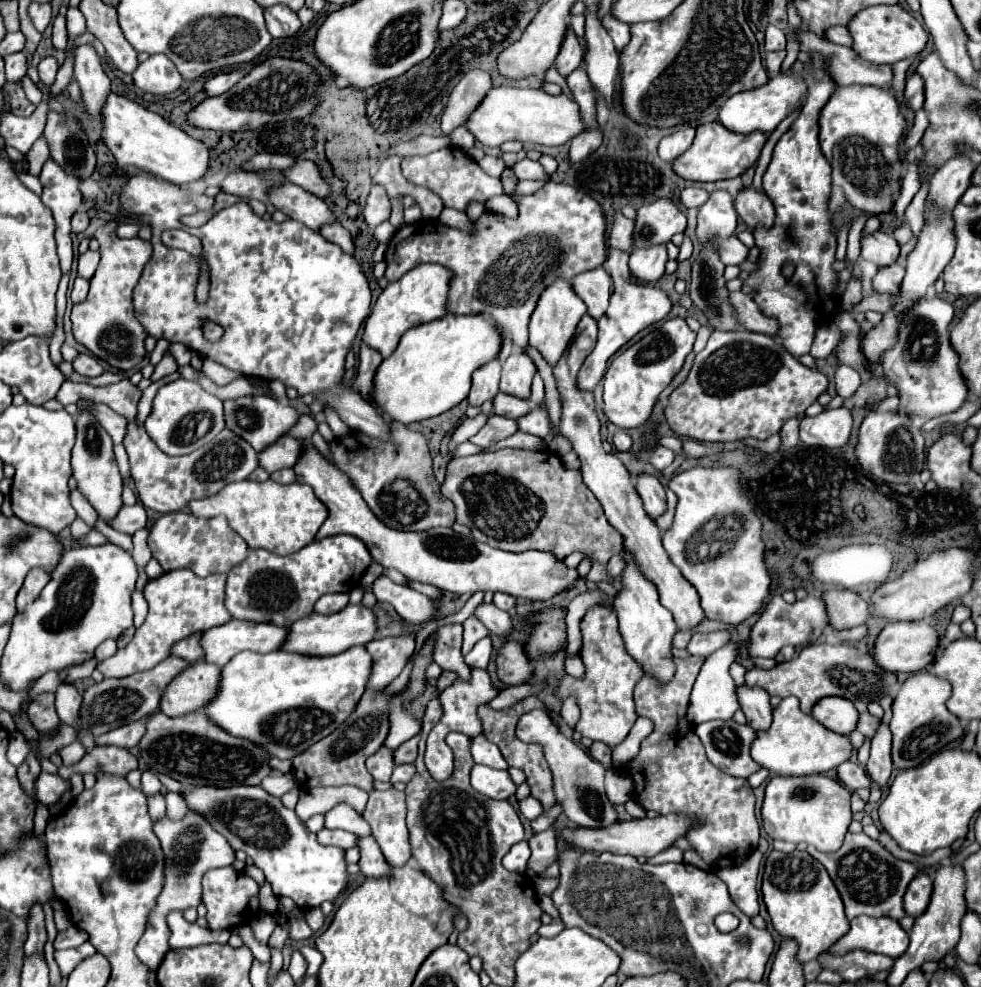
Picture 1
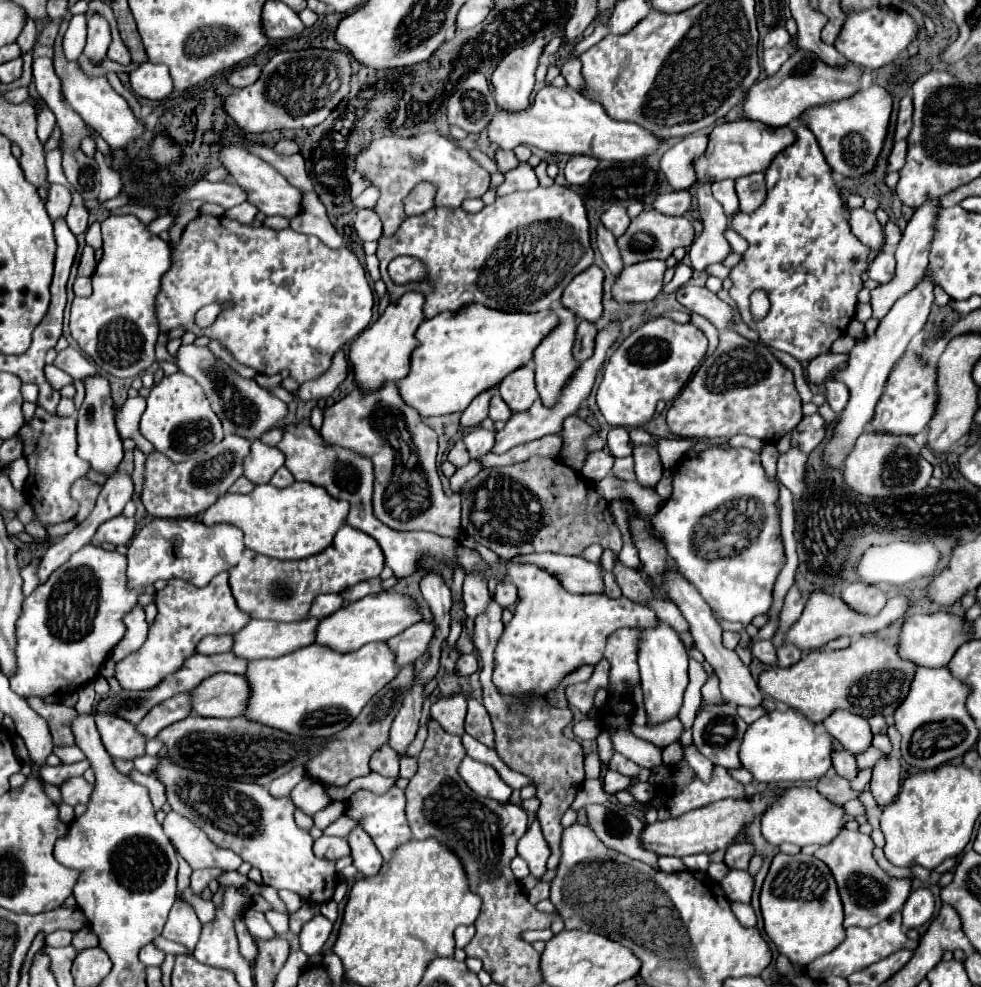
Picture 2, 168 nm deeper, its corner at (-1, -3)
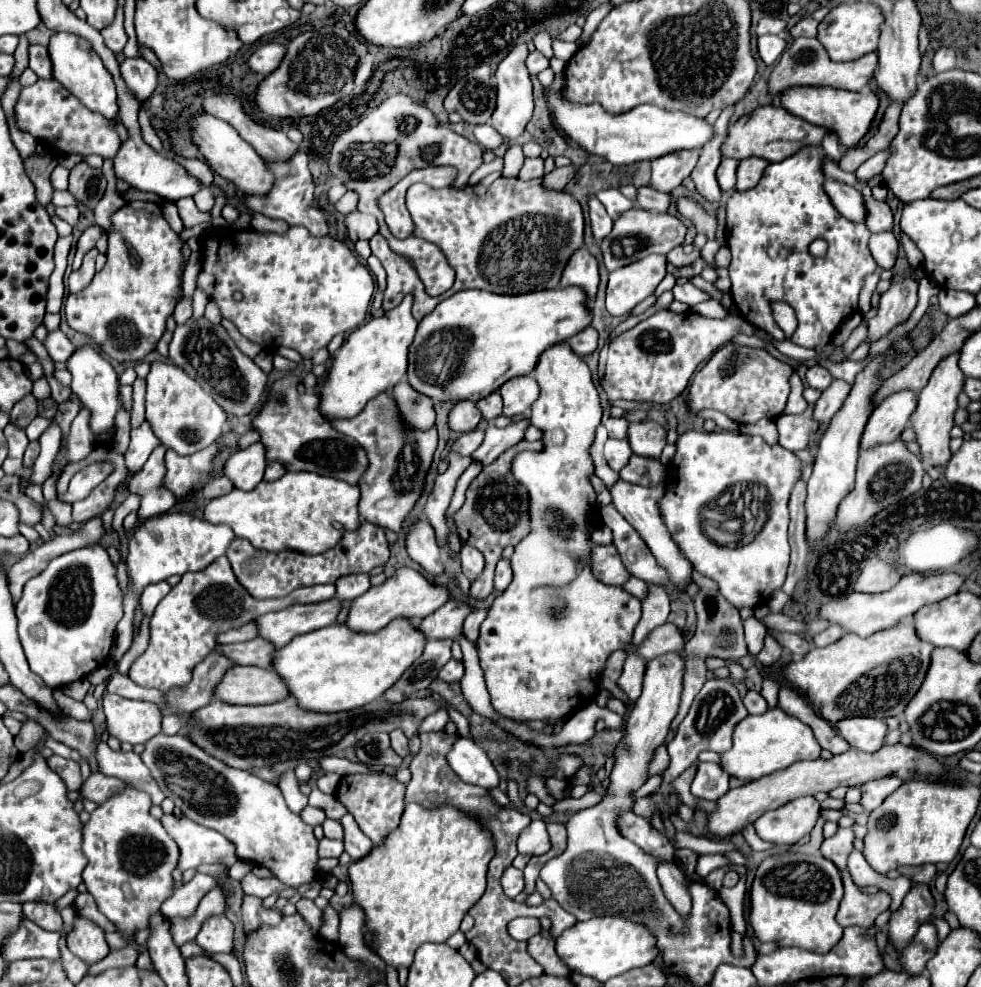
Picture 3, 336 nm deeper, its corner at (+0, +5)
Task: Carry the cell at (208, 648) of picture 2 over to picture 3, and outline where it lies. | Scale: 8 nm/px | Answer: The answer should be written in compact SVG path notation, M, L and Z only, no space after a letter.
M247 622L247 624L245 624L245 626L241 626L241 628L233 628L233 630L225 632L225 634L221 634L221 636L217 638L217 642L219 642L219 644L233 644L233 642L249 642L249 640L257 638L257 634L259 634L259 630L257 630L255 622Z

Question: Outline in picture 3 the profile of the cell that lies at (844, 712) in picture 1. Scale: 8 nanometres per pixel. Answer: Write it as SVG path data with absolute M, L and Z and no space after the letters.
M845 718L837 722L837 728L849 746L857 750L875 752L885 744L887 724L879 718Z

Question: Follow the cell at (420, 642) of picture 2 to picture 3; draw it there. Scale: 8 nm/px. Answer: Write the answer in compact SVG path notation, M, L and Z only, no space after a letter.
M449 600L447 606L441 606L441 610L435 610L427 618L423 618L419 630L427 636L427 640L441 640L441 638L455 640L463 632L463 622L473 610L475 608L465 602Z

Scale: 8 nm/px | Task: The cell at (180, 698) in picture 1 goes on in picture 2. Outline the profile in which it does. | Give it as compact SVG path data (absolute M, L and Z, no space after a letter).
M212 674L190 690L192 712L212 718L236 718L248 700L248 682L238 674Z

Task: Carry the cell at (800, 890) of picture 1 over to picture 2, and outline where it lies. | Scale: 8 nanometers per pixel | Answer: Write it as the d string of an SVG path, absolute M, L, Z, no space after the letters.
M778 852L764 880L760 906L768 938L776 944L778 952L796 966L806 966L818 956L832 952L846 938L846 930L842 926L844 912L836 882L828 866L814 856L788 856Z

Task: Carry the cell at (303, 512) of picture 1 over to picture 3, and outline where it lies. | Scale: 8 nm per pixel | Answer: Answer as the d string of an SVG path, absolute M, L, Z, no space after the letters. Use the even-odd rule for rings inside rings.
M285 472L281 478L273 482L261 480L253 490L233 490L225 496L213 498L205 508L205 520L211 524L227 524L235 532L235 536L249 540L255 548L261 550L295 550L301 554L323 554L331 550L343 536L343 532L353 532L361 526L359 520L359 486L351 486L337 478L327 478L313 472ZM335 524L341 524L343 530L337 530Z

